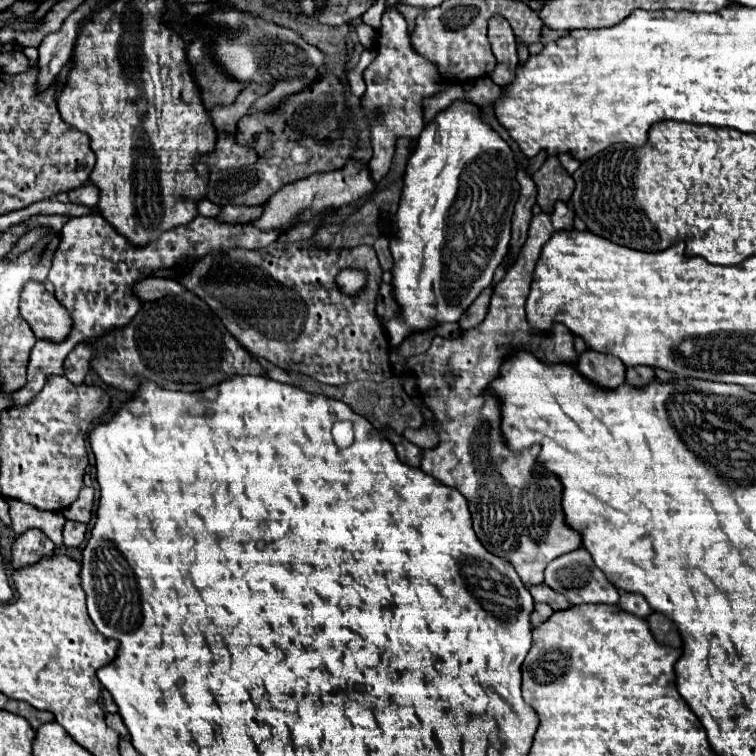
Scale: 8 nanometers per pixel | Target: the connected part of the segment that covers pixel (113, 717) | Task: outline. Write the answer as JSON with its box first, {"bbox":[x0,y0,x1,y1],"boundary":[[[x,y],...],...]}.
{"bbox":[106,714,130,740],"boundary":[[[108,714],[108,716],[106,716],[106,722],[108,722],[110,728],[114,728],[116,732],[120,732],[122,738],[130,740],[130,734],[128,734],[128,730],[126,730],[126,726],[124,726],[124,722],[122,722],[122,718],[120,718],[118,714]]]}

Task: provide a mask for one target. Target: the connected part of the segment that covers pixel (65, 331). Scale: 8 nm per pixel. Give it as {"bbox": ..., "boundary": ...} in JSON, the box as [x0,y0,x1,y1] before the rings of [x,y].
{"bbox":[20,282,72,342],"boundary":[[[28,282],[20,298],[20,314],[28,324],[38,324],[36,338],[48,342],[64,342],[72,330],[72,316],[64,310],[54,294],[46,292],[44,284]]]}

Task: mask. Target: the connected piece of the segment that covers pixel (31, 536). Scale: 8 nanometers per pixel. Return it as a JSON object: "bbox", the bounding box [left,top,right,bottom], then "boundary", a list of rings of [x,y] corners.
{"bbox":[12,530,54,568],"boundary":[[[28,530],[26,534],[18,536],[12,546],[12,568],[24,568],[36,564],[46,556],[54,554],[54,542],[40,530]]]}

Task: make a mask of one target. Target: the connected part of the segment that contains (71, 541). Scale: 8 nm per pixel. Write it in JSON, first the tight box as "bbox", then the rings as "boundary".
{"bbox":[64,522,86,546],"boundary":[[[66,522],[64,526],[64,544],[66,546],[80,546],[82,540],[84,540],[84,534],[86,534],[86,524],[80,524],[80,522]]]}

